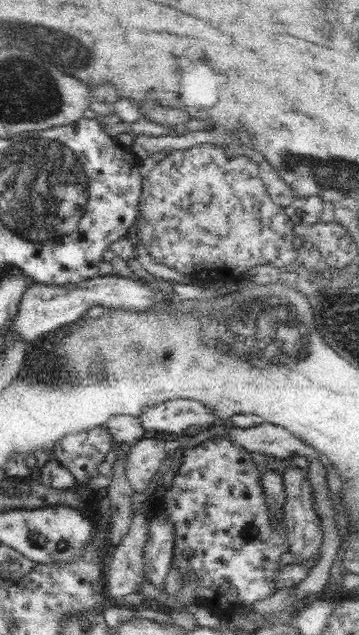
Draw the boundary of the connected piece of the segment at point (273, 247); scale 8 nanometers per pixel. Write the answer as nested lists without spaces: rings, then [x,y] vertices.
[[[226,141],[224,147],[218,147],[213,144],[197,144],[185,151],[180,152],[181,155],[185,155],[185,159],[179,163],[179,159],[171,163],[171,157],[167,155],[163,161],[158,162],[156,165],[153,165],[149,177],[145,177],[142,183],[142,194],[140,197],[140,204],[138,207],[138,214],[136,215],[136,220],[131,231],[132,239],[139,239],[139,243],[143,245],[143,249],[155,259],[157,263],[163,263],[167,267],[173,268],[179,272],[183,272],[187,275],[193,273],[193,265],[197,267],[197,273],[195,273],[195,279],[203,279],[205,273],[211,273],[215,269],[227,269],[231,273],[241,273],[243,269],[247,267],[254,267],[260,264],[272,264],[284,270],[293,263],[296,258],[296,253],[298,250],[293,246],[293,232],[291,229],[292,220],[289,216],[285,214],[285,208],[280,205],[277,205],[267,193],[267,189],[261,183],[259,175],[257,175],[257,165],[255,162],[248,156],[240,152],[231,151],[232,145]]]

